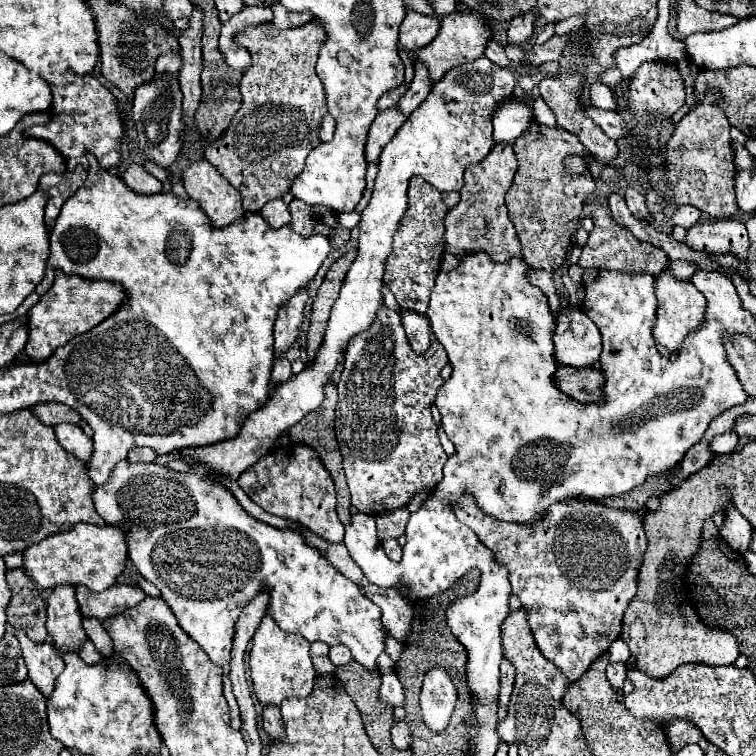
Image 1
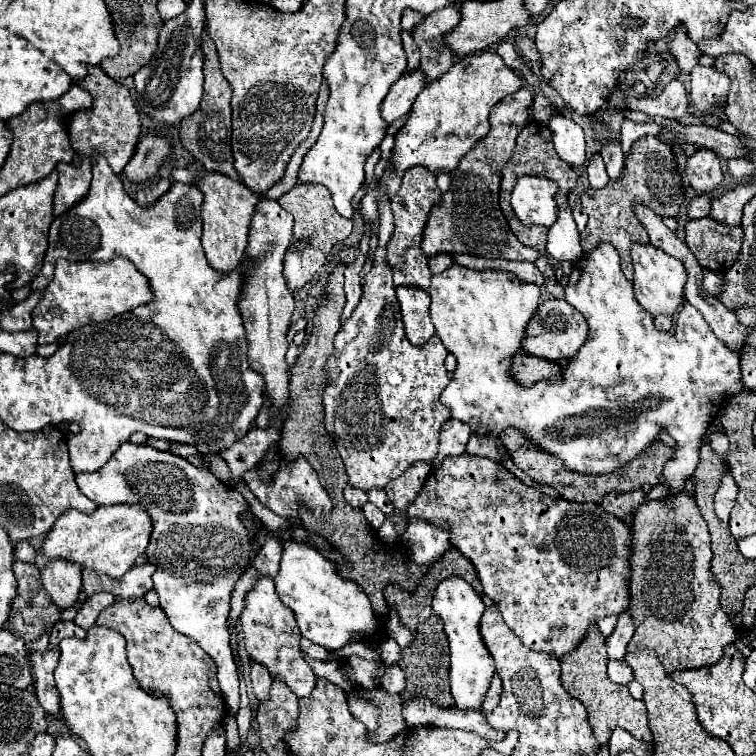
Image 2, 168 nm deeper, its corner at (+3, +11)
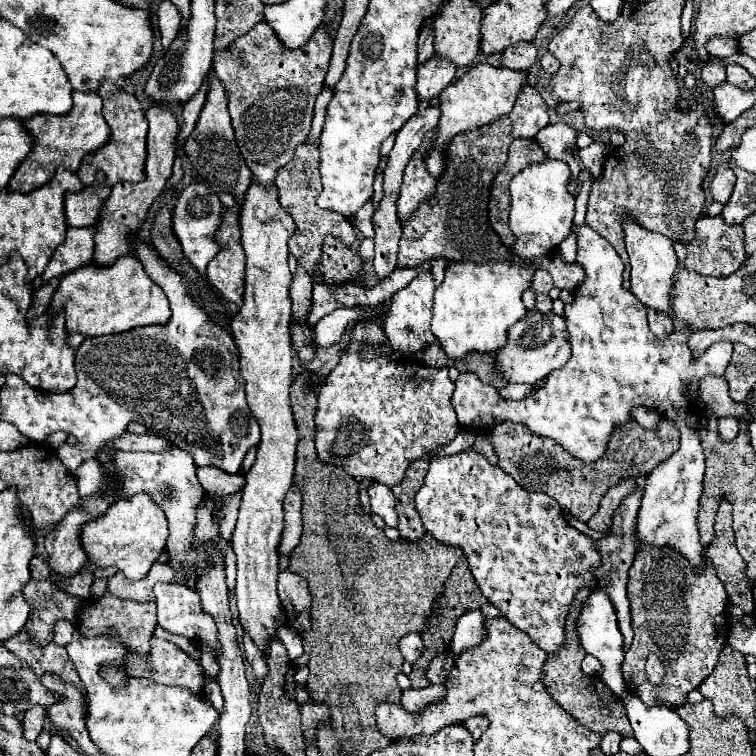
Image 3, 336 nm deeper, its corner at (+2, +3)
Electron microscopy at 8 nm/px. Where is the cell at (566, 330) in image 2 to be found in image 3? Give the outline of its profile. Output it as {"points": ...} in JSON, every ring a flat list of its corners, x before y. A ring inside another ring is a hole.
{"points":[[529,313,509,329,509,341,495,353,499,371,509,383,535,383,553,369,563,367,571,357,571,341,567,337,567,321,555,313]]}

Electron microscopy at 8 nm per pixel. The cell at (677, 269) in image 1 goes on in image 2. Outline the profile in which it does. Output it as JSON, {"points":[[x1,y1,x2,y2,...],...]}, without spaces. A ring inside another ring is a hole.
{"points":[[710,217,688,221,684,231,686,245,696,255,700,267,718,273,724,273,736,261,744,237,740,227,720,225]]}

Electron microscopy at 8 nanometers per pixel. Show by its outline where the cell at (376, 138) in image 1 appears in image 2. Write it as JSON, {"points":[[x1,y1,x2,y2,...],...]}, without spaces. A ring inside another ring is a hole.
{"points":[[414,69,412,73,406,73,400,77,388,91,384,103,382,103,382,117,384,121,392,123,400,117,404,117,410,109,420,91,428,85,424,73,420,69]]}

